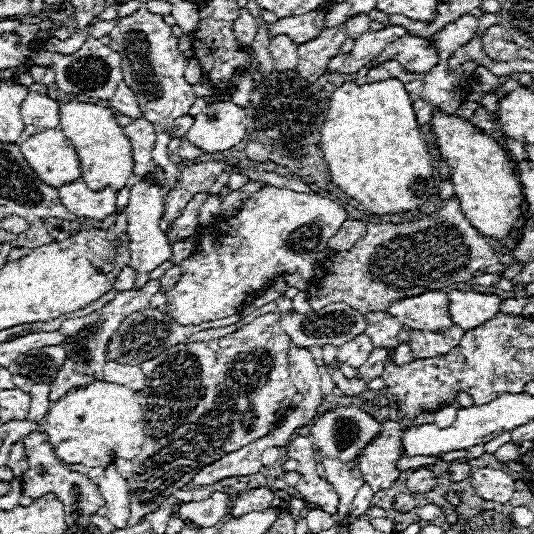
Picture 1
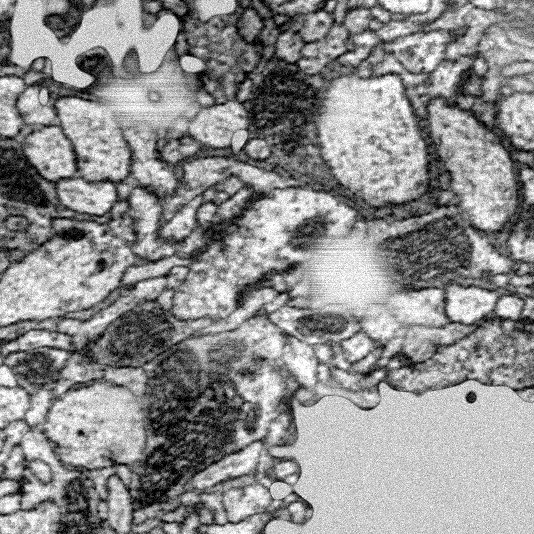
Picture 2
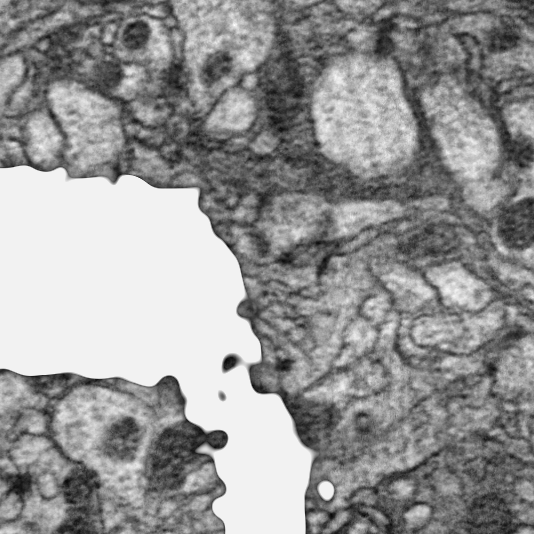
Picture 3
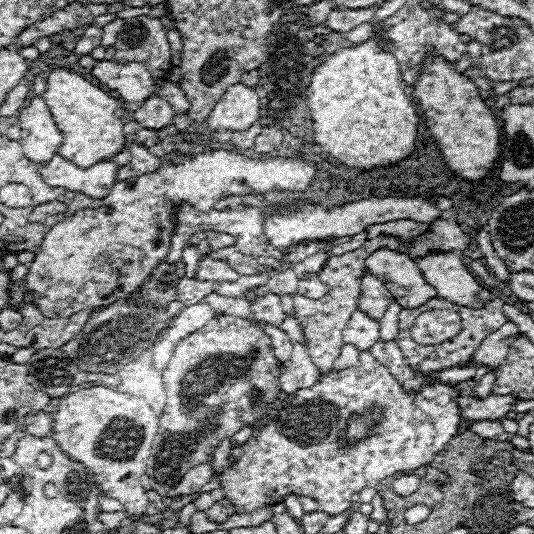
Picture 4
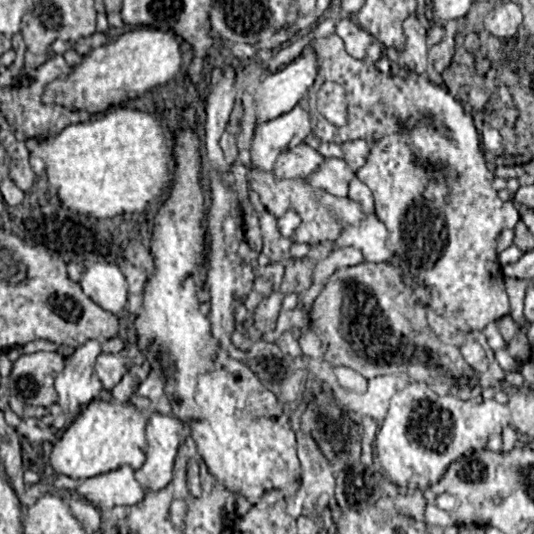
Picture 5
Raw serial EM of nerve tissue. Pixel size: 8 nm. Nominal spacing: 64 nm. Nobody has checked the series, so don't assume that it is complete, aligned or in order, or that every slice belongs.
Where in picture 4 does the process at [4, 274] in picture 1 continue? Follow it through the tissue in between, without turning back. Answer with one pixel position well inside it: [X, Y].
[97, 256]

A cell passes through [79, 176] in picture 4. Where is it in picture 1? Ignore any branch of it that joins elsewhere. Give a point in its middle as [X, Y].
[77, 198]

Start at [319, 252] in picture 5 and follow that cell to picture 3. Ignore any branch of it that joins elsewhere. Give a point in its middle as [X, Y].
[302, 338]

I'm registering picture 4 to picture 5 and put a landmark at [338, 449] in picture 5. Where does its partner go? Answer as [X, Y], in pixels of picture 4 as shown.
[90, 349]

